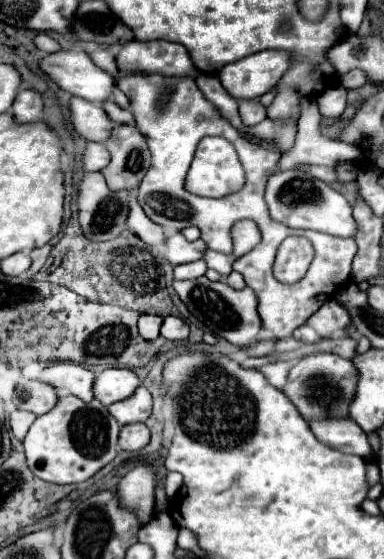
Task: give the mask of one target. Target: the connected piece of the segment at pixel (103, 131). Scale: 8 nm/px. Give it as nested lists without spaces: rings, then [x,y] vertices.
[[[72,98],[70,110],[72,110],[72,124],[82,138],[90,142],[108,140],[108,136],[112,134],[114,122],[108,118],[108,114],[100,104],[94,104],[82,98]]]

